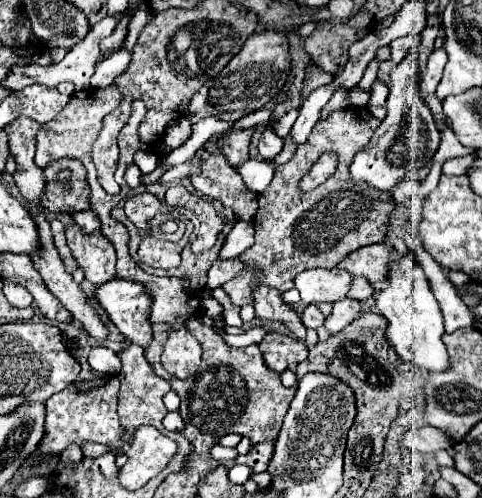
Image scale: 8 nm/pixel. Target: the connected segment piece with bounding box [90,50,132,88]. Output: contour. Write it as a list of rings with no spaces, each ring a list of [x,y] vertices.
[[[118,50],[118,52],[110,54],[108,58],[104,58],[102,62],[98,62],[96,72],[90,80],[90,86],[102,88],[102,86],[114,84],[114,80],[126,72],[130,58],[132,58],[132,50]]]

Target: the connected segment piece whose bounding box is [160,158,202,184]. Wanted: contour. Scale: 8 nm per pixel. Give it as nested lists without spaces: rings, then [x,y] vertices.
[[[192,158],[192,160],[188,160],[188,162],[180,164],[180,166],[174,166],[172,170],[168,170],[168,172],[160,178],[160,182],[166,184],[166,182],[178,180],[178,178],[190,178],[190,176],[194,176],[194,174],[200,174],[200,164],[202,164],[200,158]]]

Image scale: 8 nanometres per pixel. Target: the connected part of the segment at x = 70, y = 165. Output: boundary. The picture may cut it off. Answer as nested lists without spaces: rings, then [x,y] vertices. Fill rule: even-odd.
[[[58,160],[48,166],[46,174],[46,194],[40,198],[40,206],[54,214],[72,214],[80,210],[90,210],[90,190],[86,184],[86,170],[76,160]],[[70,170],[70,184],[58,186],[58,172]]]

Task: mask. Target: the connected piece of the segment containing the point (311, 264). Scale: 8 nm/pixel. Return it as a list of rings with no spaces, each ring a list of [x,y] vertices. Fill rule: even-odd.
[[[350,106],[348,110],[332,112],[314,126],[310,138],[296,148],[292,160],[274,168],[270,186],[258,194],[260,208],[254,218],[256,242],[240,256],[248,270],[222,284],[222,290],[236,306],[252,304],[252,290],[260,282],[286,292],[294,288],[294,278],[302,270],[334,268],[346,254],[386,238],[388,218],[394,210],[392,194],[374,190],[366,186],[366,182],[354,182],[350,178],[352,158],[358,150],[362,150],[362,146],[366,146],[366,142],[370,142],[378,126],[380,120],[374,118],[364,106]],[[324,152],[334,152],[338,156],[334,174],[310,192],[300,190],[300,180]]]

